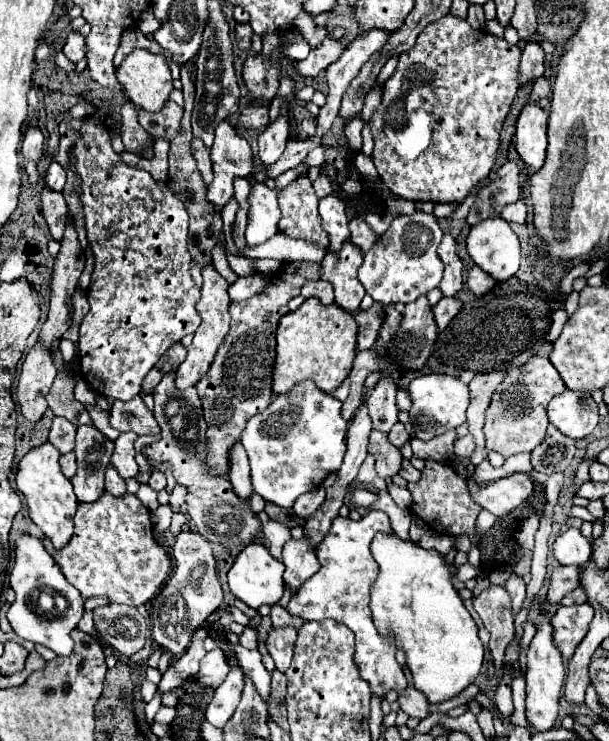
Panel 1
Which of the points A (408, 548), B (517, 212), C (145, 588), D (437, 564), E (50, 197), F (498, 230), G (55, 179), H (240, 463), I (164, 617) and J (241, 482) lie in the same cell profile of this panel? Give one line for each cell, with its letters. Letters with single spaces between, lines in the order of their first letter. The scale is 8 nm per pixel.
A D
B
C
E
F
G
H J
I

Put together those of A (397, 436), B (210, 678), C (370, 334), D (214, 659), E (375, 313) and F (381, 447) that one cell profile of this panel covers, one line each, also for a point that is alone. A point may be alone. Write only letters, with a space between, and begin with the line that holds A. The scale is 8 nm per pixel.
A
B D
C E
F

